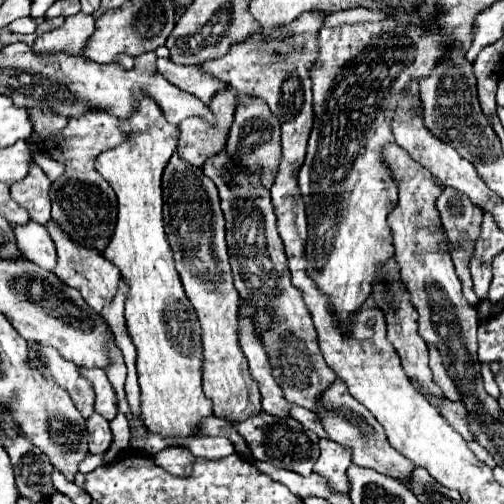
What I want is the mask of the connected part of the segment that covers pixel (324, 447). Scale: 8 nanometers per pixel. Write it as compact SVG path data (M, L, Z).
M321 440L319 442L321 456L315 462L315 472L321 474L329 488L339 494L349 494L349 478L347 478L347 468L351 466L351 456L341 444L333 444L331 440Z

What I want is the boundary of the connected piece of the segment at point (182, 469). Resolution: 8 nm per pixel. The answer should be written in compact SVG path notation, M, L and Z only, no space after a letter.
M165 448L153 456L155 464L159 464L165 472L173 476L189 476L193 472L195 456L183 448Z

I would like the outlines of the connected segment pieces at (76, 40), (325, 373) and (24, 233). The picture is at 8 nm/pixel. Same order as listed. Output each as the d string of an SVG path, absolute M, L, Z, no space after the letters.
M79 12L75 16L65 18L63 26L41 34L33 44L33 48L39 54L67 52L79 56L83 52L83 44L87 44L93 30L95 30L95 18L91 14Z
M221 150L219 154L207 158L203 172L215 182L219 190L235 288L241 300L257 304L257 322L261 326L269 326L269 330L263 332L263 344L273 366L273 376L283 388L287 400L315 412L321 394L325 392L325 388L329 388L329 384L335 382L335 372L327 368L323 354L315 342L315 326L311 314L303 304L301 290L291 284L283 242L277 234L271 192L261 184L259 174L245 172L239 166L229 168L231 162L233 160L227 150Z
M31 220L25 226L13 226L13 234L17 240L19 252L27 260L31 260L33 264L39 264L45 270L55 268L55 260L57 260L55 246L45 226Z

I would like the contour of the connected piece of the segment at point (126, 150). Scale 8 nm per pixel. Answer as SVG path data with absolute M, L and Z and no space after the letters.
M143 92L135 94L137 106L133 116L127 120L119 120L119 130L127 136L127 142L115 146L113 150L105 150L95 160L97 172L113 186L119 200L119 216L117 226L107 244L105 256L111 260L121 274L129 282L129 296L125 302L125 322L129 328L129 336L137 348L137 374L141 388L141 410L143 422L151 434L159 434L161 438L193 438L199 434L199 424L203 418L213 416L211 400L203 394L201 388L201 368L203 368L203 344L201 344L201 324L187 300L179 274L175 272L175 260L171 248L167 244L165 228L163 228L163 196L161 196L161 174L175 152L177 144L177 126L169 124L159 110L157 102Z

